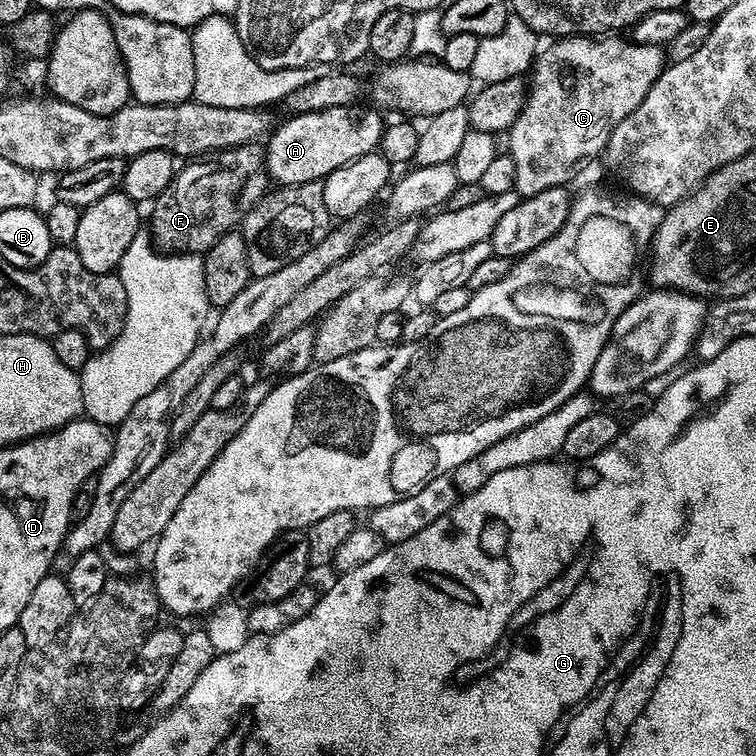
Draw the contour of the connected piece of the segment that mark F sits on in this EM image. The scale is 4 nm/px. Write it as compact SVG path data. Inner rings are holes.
M253 142L240 144L236 148L224 148L221 152L205 155L203 158L193 159L179 169L176 178L172 182L170 191L157 196L152 208L152 232L150 240L161 253L164 254L203 254L207 252L222 234L233 231L243 221L244 215L270 188L268 175L268 162L266 148L263 143Z

